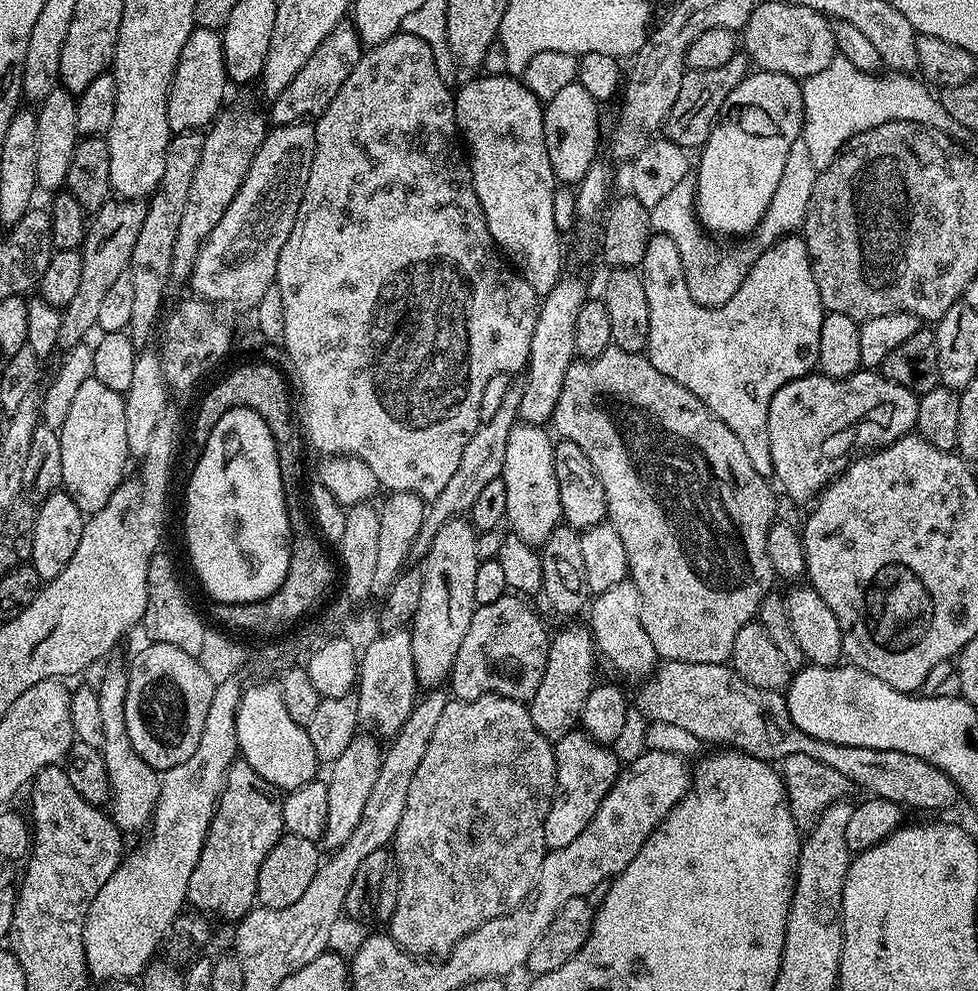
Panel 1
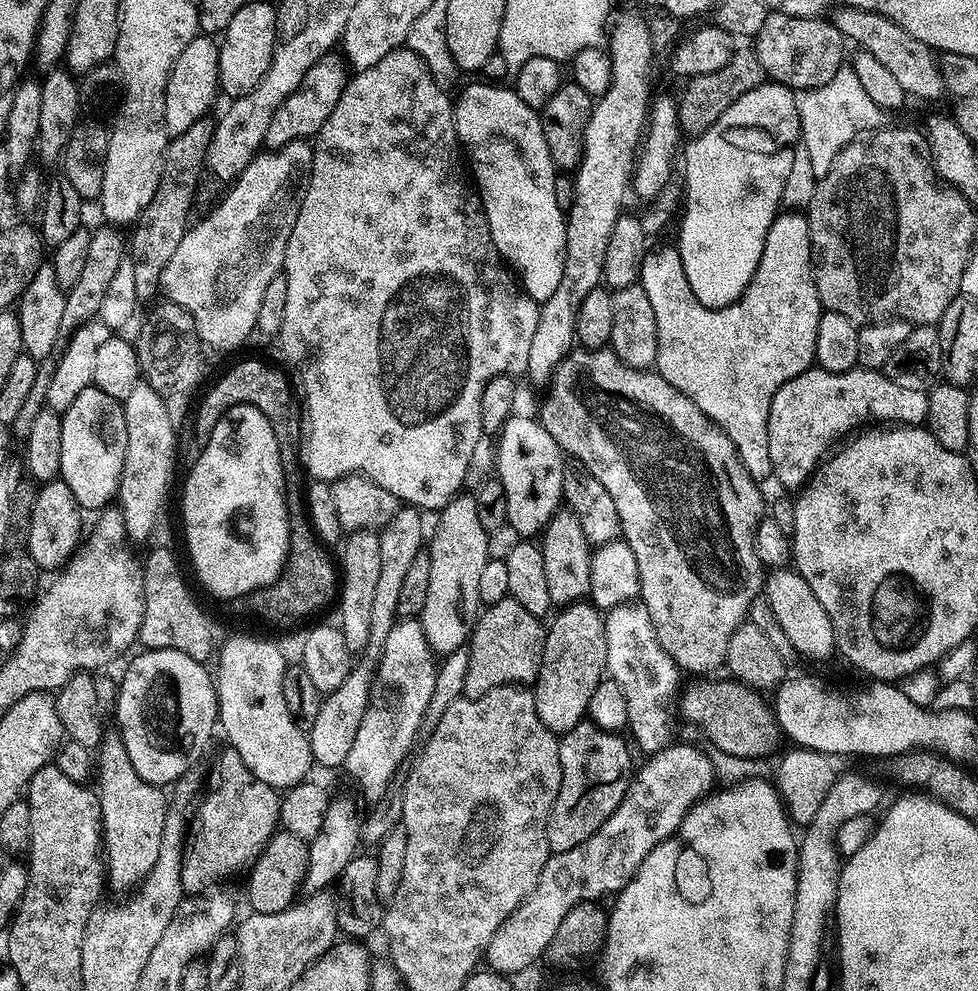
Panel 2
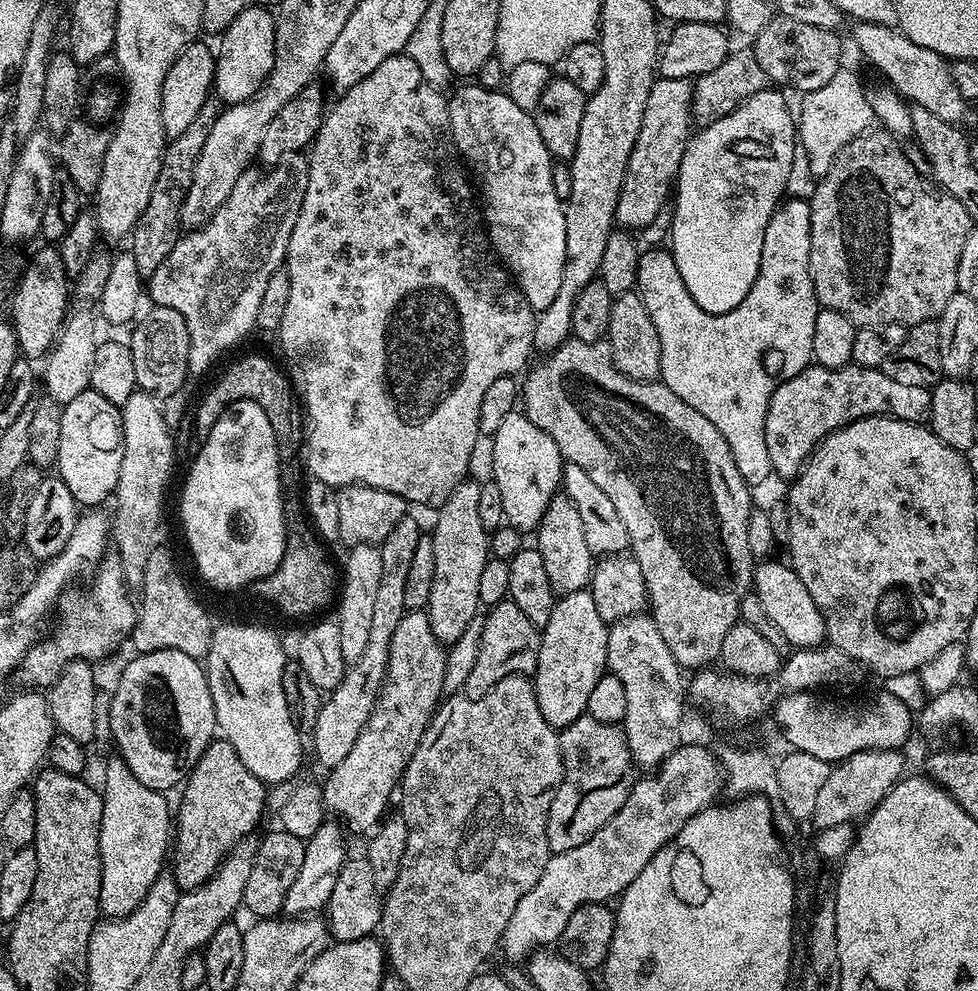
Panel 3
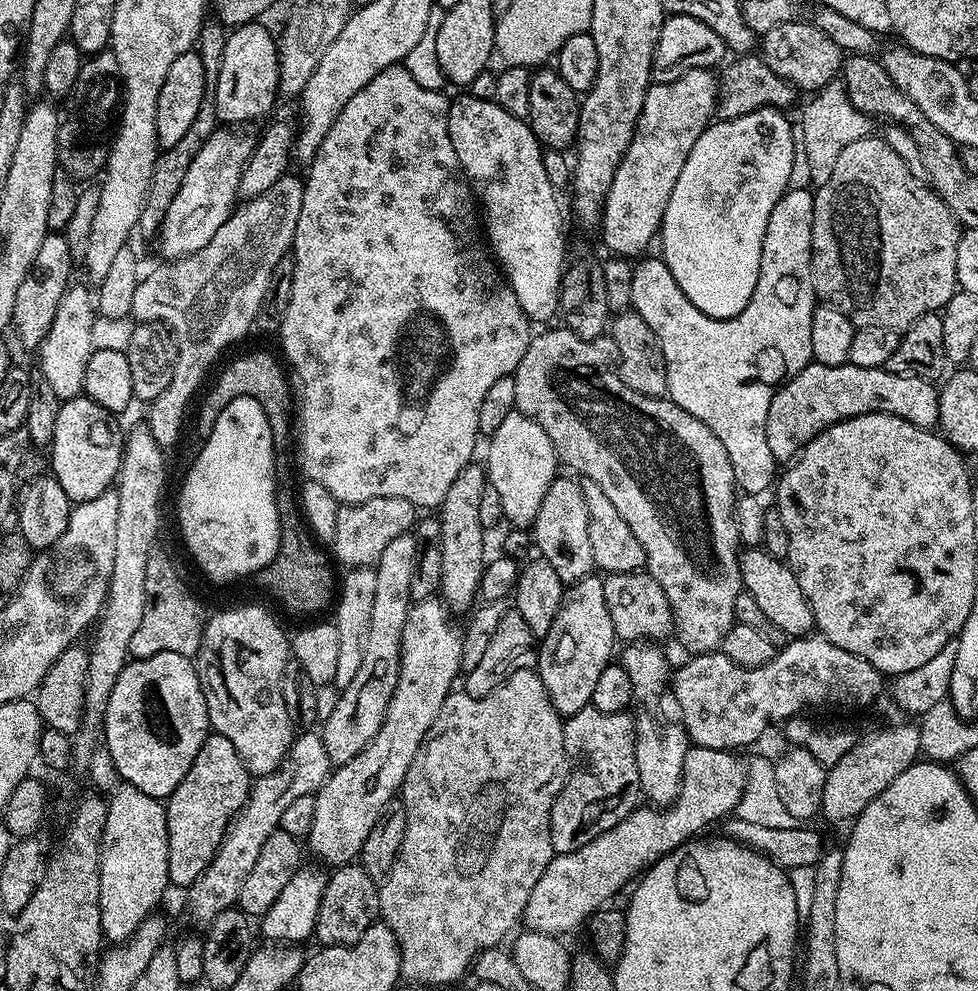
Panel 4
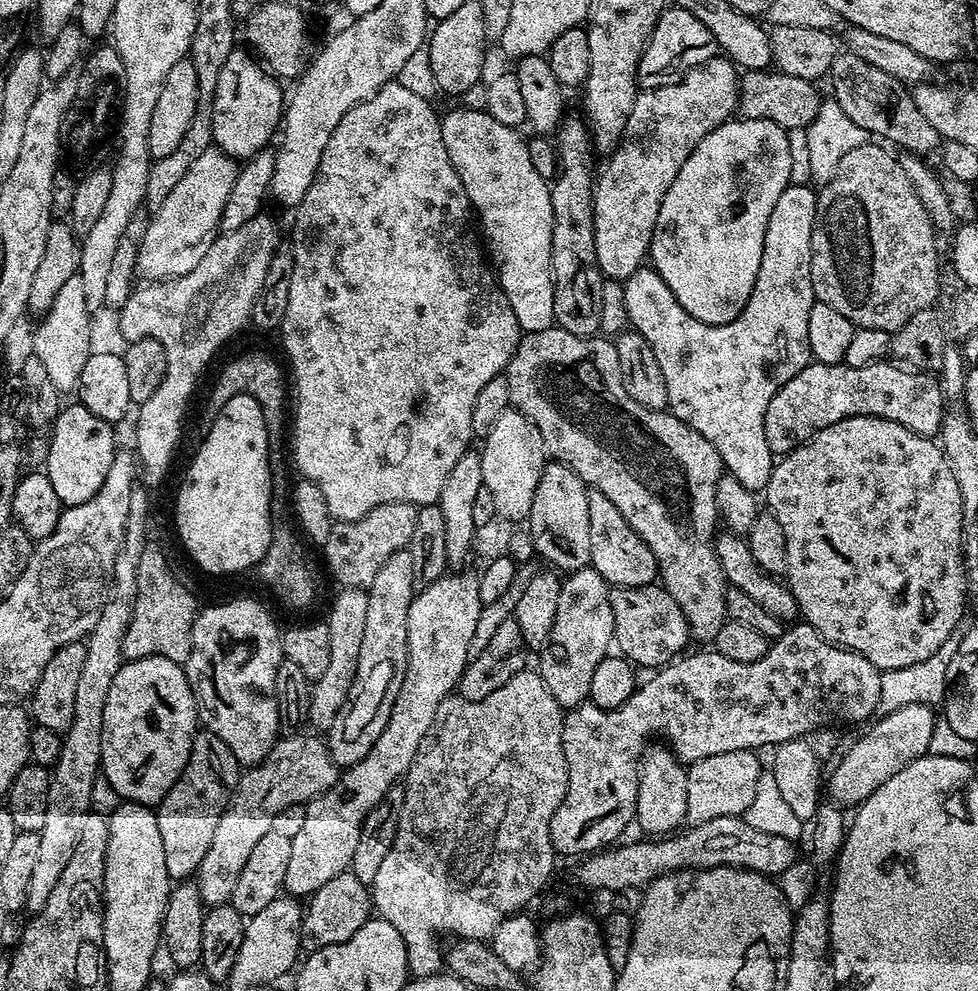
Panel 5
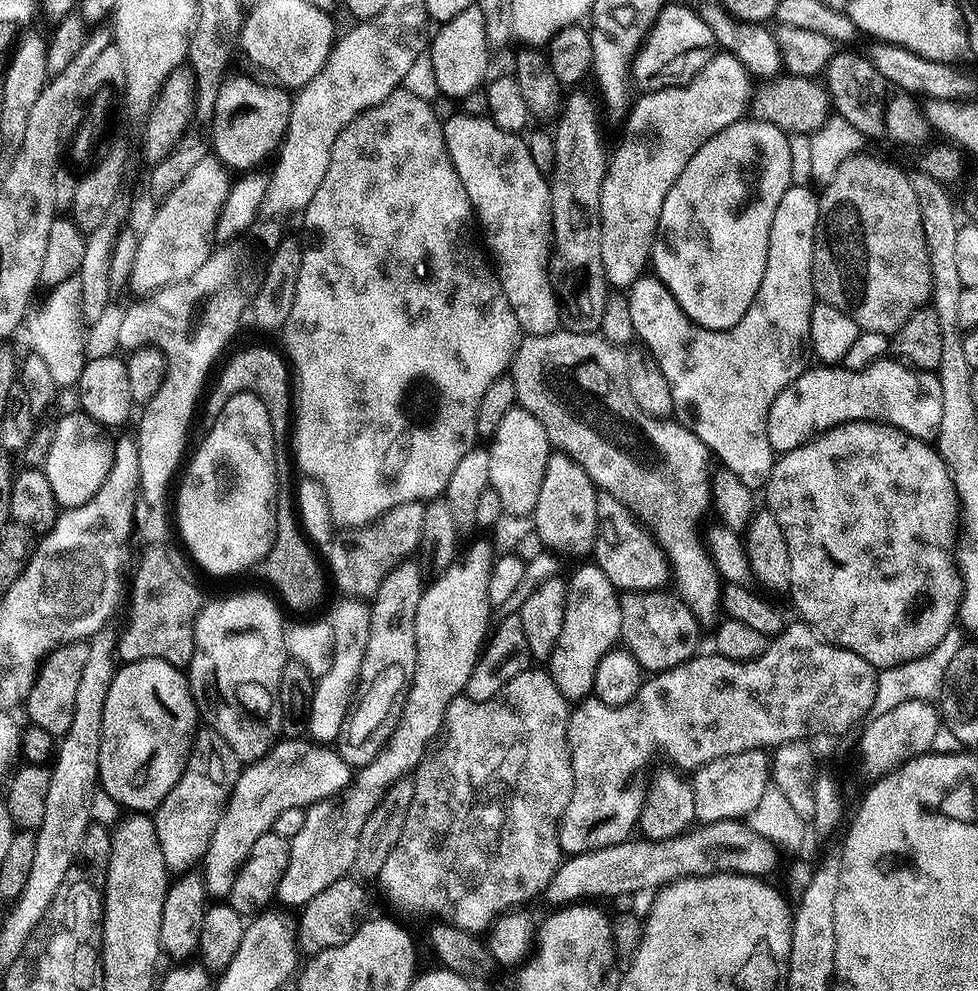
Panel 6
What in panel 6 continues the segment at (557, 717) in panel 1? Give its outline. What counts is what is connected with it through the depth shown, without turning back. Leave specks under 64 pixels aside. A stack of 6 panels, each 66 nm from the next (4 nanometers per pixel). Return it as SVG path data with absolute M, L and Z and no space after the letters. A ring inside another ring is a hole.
M594 562L582 565L572 577L567 577L566 583L568 593L562 634L558 634L552 657L546 662L546 671L566 699L579 702L593 695L598 666L605 654L617 647L622 630L622 610L620 592Z

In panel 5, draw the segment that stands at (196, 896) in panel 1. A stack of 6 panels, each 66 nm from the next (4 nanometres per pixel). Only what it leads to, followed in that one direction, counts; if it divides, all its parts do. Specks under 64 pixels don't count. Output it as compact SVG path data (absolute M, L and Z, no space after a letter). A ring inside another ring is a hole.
M197 731L182 774L155 809L162 847L166 849L166 870L173 881L184 882L195 877L202 858L206 858L206 850L210 850L218 818L222 818L232 803L232 794L241 775L242 766L234 754L230 754L230 746L226 746L226 742L213 732Z

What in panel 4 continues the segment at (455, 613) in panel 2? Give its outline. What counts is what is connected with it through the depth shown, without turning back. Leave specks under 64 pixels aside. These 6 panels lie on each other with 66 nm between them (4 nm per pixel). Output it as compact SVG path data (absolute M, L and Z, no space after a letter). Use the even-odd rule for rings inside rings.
M479 463L468 464L454 478L446 498L438 509L438 519L442 526L442 582L439 599L453 613L467 613L477 603L482 570L486 563L484 556L484 536L486 529L478 518L478 506L482 499L482 490L486 483L486 472Z

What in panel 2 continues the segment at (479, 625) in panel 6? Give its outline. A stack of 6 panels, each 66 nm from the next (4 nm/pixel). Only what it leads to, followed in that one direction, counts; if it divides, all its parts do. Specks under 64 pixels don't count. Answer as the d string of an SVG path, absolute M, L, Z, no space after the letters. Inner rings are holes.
M400 618L396 625L386 634L386 642L380 647L380 662L376 666L376 679L372 682L370 702L366 706L366 714L362 714L362 726L358 726L358 734L354 737L354 746L350 746L350 754L346 754L344 768L364 787L364 792L371 798L379 798L397 775L397 768L408 754L416 734L422 730L426 706L430 704L430 694L434 694L437 661L426 642L426 634L422 630L419 619Z

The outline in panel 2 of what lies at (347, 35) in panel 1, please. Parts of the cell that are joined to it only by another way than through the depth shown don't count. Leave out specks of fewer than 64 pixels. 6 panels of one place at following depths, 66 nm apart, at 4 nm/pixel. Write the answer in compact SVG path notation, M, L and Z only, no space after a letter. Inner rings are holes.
M329 54L306 70L306 78L302 78L298 90L294 90L294 94L290 94L290 98L286 98L278 110L274 110L274 118L270 118L270 130L266 130L265 149L281 148L294 140L312 138L322 130L322 122L326 122L334 106L338 106L338 98L342 98L342 90L350 79L349 65L341 57L340 60L336 54Z

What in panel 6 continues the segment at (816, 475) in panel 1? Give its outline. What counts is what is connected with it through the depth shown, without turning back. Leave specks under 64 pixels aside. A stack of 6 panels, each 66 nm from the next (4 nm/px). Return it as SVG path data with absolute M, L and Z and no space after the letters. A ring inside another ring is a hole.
M896 358L875 360L862 370L809 366L770 406L766 434L773 453L783 454L821 432L854 420L889 424L919 440L935 441L942 426L942 386L932 370L917 370Z

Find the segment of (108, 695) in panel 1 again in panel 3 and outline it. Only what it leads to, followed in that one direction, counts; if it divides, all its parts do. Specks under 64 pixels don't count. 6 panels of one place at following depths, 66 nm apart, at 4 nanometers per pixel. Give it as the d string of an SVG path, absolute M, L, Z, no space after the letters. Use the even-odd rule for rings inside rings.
M119 754L106 762L100 823L100 910L105 917L128 916L146 898L150 886L165 871L170 854L174 816L165 793L138 782Z

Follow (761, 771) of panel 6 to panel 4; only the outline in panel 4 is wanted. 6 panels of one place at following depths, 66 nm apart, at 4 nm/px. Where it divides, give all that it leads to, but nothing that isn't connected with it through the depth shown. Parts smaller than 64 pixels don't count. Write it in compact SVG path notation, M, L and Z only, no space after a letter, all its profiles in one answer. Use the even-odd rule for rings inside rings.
M689 747L684 759L684 777L680 783L680 793L676 795L675 803L669 804L663 810L655 806L637 806L625 820L618 822L618 826L606 830L606 834L600 834L598 838L594 838L594 842L586 842L586 846L573 852L553 855L542 878L538 878L538 886L534 886L534 890L526 902L526 910L522 917L523 927L555 937L559 937L560 932L568 932L571 928L578 927L579 924L581 927L592 913L599 912L611 901L608 899L619 888L626 887L625 889L627 889L637 874L651 868L661 856L666 855L667 852L673 852L678 846L699 837L696 835L707 824L712 824L715 820L723 821L729 814L735 813L736 804L742 799L744 789L748 786L745 761L743 759L740 761L736 756L739 755L732 750Z

